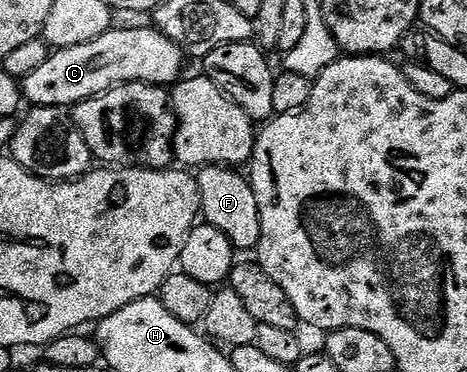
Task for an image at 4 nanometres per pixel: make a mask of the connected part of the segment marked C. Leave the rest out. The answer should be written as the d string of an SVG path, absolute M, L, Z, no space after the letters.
M153 26L147 28L111 27L100 38L80 46L51 51L38 69L20 81L27 105L36 108L65 108L84 102L118 84L157 84L170 86L183 75L182 47Z

